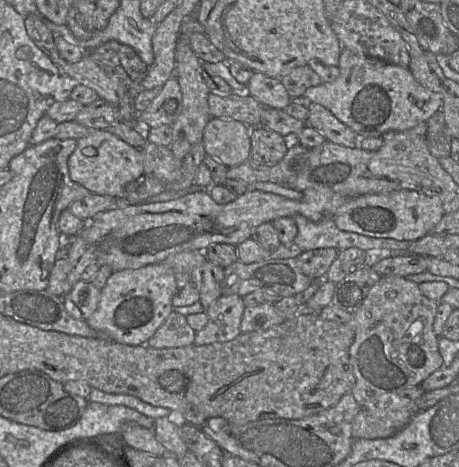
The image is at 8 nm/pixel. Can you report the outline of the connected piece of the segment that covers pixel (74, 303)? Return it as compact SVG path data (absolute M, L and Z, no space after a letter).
M81 279L64 295L64 304L72 317L86 320L96 311L100 298L101 290Z

